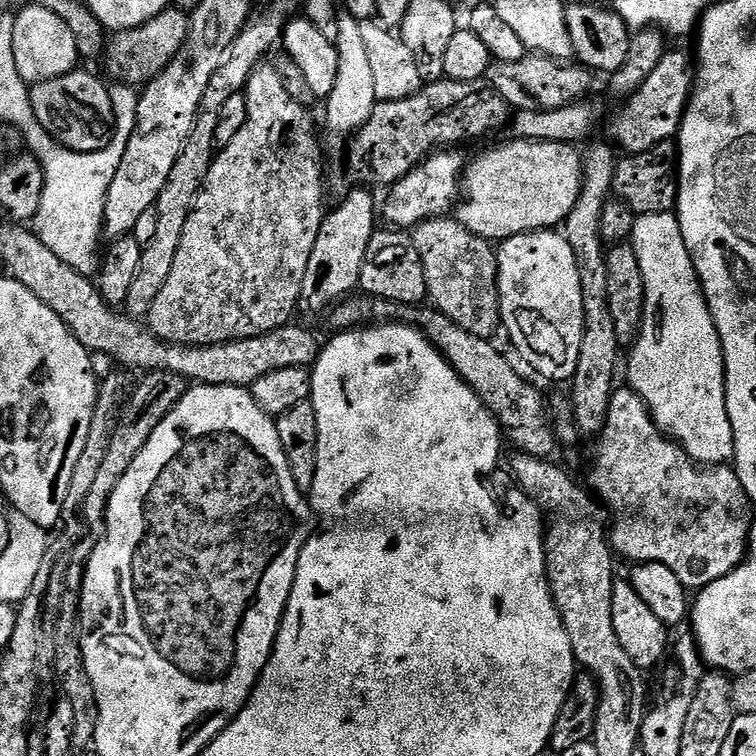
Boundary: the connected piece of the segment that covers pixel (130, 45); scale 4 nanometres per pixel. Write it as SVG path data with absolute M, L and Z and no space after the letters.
M169 6L142 26L115 33L107 41L102 53L102 61L104 60L109 74L113 76L113 81L129 86L143 86L162 70L166 70L166 66L186 42L189 19L189 13Z

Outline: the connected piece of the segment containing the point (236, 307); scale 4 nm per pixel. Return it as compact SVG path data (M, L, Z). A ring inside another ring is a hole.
M265 62L260 67L252 71L252 76L248 80L248 87L242 93L246 102L246 114L248 120L242 126L242 130L238 130L238 134L234 134L234 138L229 144L223 145L222 150L217 151L210 170L206 174L206 182L202 186L202 190L196 199L196 205L192 208L190 214L190 222L186 222L186 230L182 230L182 243L178 246L178 254L174 257L174 267L170 270L170 278L166 278L162 290L158 290L158 298L154 298L154 306L150 306L146 317L147 327L152 329L152 332L159 338L165 340L167 344L193 344L194 346L206 346L207 344L221 344L222 342L230 342L231 340L245 340L246 338L254 338L266 334L270 330L278 330L282 325L289 323L293 319L292 316L298 312L300 295L302 294L302 278L306 278L306 266L310 262L310 254L314 251L314 242L318 242L318 234L320 227L326 215L326 207L324 208L324 172L320 169L320 140L316 137L316 128L312 125L312 120L308 117L309 109L305 105L294 102L294 98L290 98L290 94L286 94L286 90L282 86L282 78L277 74L275 67L271 63Z

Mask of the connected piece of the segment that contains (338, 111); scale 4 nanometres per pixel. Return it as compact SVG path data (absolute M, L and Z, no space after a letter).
M347 14L341 15L338 22L338 38L334 42L338 54L338 74L334 78L334 90L326 98L328 109L324 112L329 130L345 138L351 137L367 122L378 102L374 94L374 69L370 66L370 57L366 55L360 25Z

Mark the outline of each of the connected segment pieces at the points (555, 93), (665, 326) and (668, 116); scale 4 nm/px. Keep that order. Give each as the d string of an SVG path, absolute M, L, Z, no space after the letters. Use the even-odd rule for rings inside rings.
M525 54L518 62L497 60L490 66L486 82L508 103L509 109L522 112L549 112L564 108L568 104L578 104L592 88L593 73L579 62L561 62L541 54Z
M663 212L662 214L646 214L645 216L637 216L636 217L636 225L634 226L634 230L632 231L630 237L630 243L632 249L638 254L638 266L642 266L642 278L646 282L646 298L644 299L644 321L642 322L642 326L640 327L640 333L636 336L635 344L631 345L629 354L626 356L626 364L628 360L628 380L626 380L627 387L631 388L632 391L637 392L638 395L644 400L645 406L648 408L649 412L652 414L652 421L656 423L660 427L660 431L664 433L665 436L670 440L676 441L677 444L683 448L685 454L689 456L693 462L700 466L724 466L732 460L732 455L734 454L734 430L730 426L730 414L726 410L726 382L724 381L724 351L722 350L722 342L718 338L718 330L714 326L714 318L710 314L710 310L708 309L708 303L706 302L706 298L704 297L704 291L700 289L700 279L696 276L696 267L694 266L694 262L690 258L690 254L686 250L686 242L682 238L682 230L680 229L680 221L677 219L672 212Z
M665 51L658 70L642 82L633 96L627 97L624 109L612 120L612 132L616 135L614 144L625 153L645 152L662 142L673 139L680 131L684 112L688 109L688 97L692 94L694 64L684 52Z

